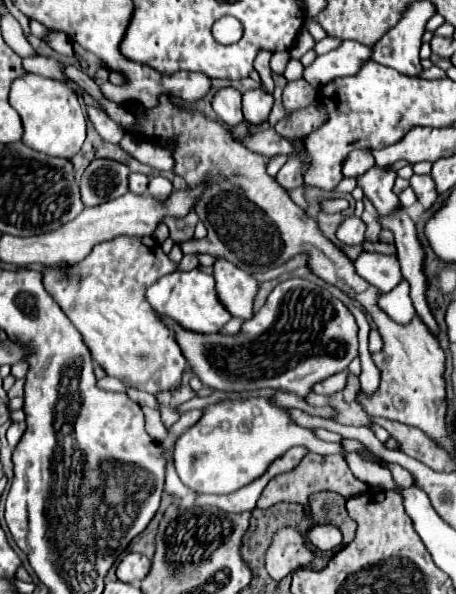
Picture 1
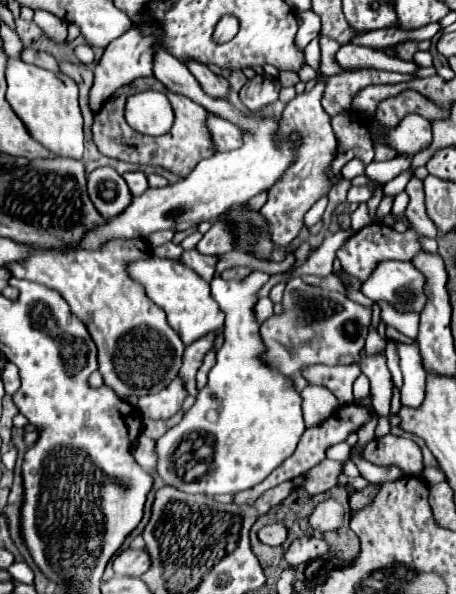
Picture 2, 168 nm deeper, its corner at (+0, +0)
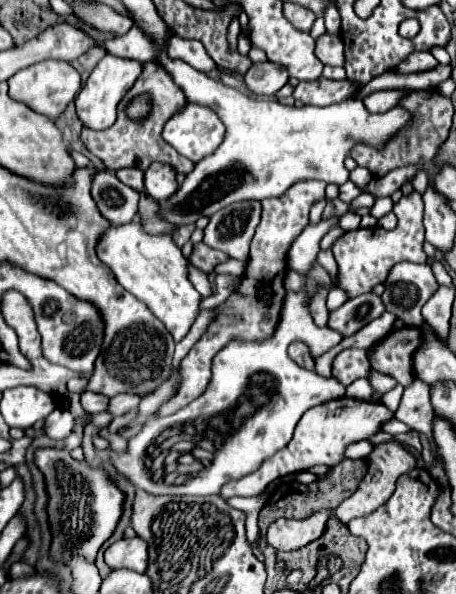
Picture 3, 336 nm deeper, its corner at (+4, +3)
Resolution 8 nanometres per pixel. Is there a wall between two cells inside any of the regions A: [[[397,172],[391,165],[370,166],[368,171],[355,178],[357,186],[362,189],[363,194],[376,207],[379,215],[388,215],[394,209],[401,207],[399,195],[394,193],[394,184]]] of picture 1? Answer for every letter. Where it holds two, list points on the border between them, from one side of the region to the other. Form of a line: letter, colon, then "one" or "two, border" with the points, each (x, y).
A: one

